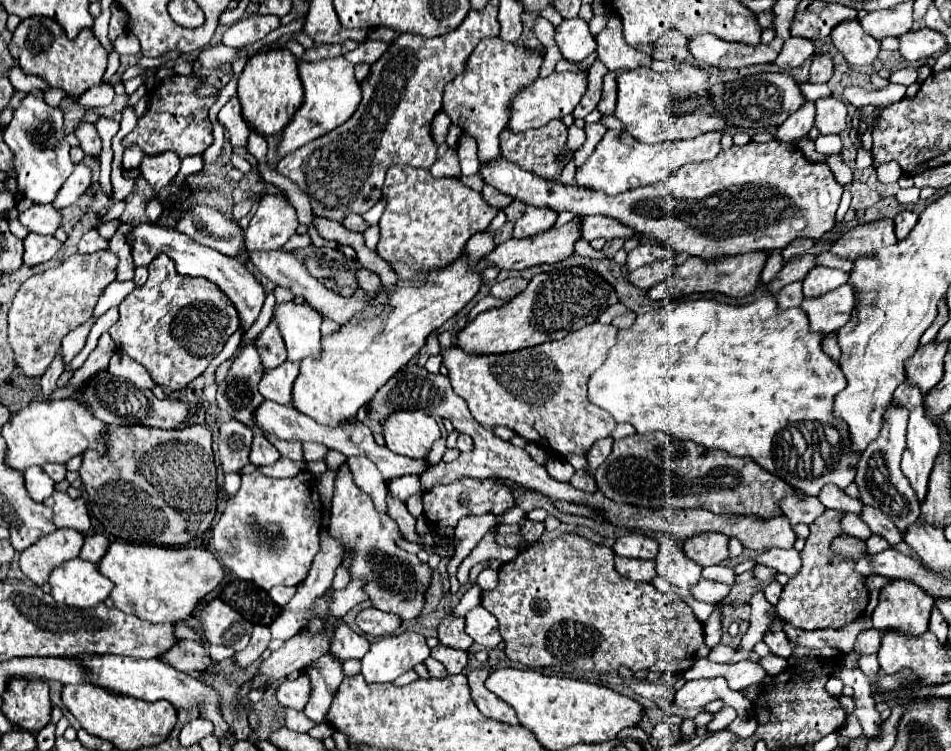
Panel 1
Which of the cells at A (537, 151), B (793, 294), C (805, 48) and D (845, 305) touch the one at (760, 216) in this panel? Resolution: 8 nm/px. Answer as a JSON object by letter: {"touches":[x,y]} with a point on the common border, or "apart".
{"A":{"touches":[527,170]},"B":"apart","C":"apart","D":"apart"}

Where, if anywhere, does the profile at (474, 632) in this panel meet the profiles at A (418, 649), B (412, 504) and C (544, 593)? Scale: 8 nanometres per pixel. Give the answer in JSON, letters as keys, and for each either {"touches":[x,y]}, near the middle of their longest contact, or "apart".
{"A":"apart","B":"apart","C":{"touches":[495,619]}}

